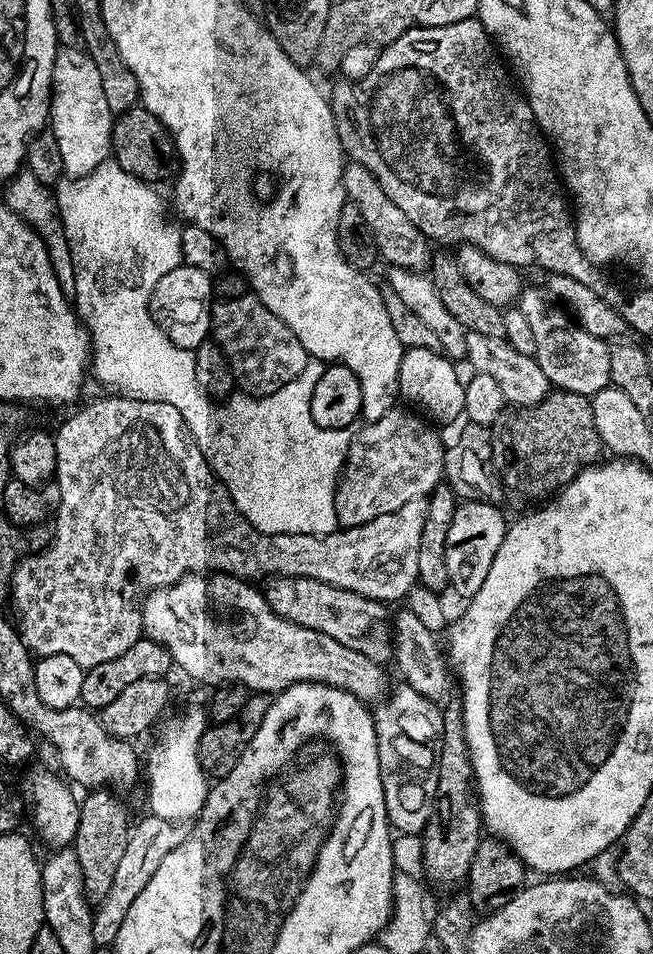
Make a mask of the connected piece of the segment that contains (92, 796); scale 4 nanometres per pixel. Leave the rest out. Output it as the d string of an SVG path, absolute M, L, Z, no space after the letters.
M92 790L88 797L79 801L80 817L74 847L78 854L78 866L82 870L84 897L90 902L100 901L109 893L113 877L118 867L118 860L125 853L130 821L124 804L112 790Z

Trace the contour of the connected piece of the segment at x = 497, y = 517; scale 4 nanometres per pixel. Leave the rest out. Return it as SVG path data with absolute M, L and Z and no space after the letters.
M470 500L457 507L454 522L450 522L450 534L446 534L448 582L451 591L456 591L463 598L472 597L480 589L486 574L490 574L490 566L494 562L494 554L498 554L498 546L502 546L506 519L504 520L498 509L496 504Z

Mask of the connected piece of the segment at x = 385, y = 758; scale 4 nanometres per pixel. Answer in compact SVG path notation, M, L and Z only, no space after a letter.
M407 684L394 692L372 712L386 814L397 833L420 834L436 796L436 754L444 732L443 711L435 701L426 699Z

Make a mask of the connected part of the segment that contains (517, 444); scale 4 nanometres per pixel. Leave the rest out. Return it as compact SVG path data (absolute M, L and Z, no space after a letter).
M552 390L542 402L529 408L516 408L513 413L508 420L508 444L512 447L512 461L509 462L504 476L502 472L504 500L510 507L527 509L531 500L544 502L555 497L583 468L591 468L601 459L602 445L594 426L594 410L589 397Z

